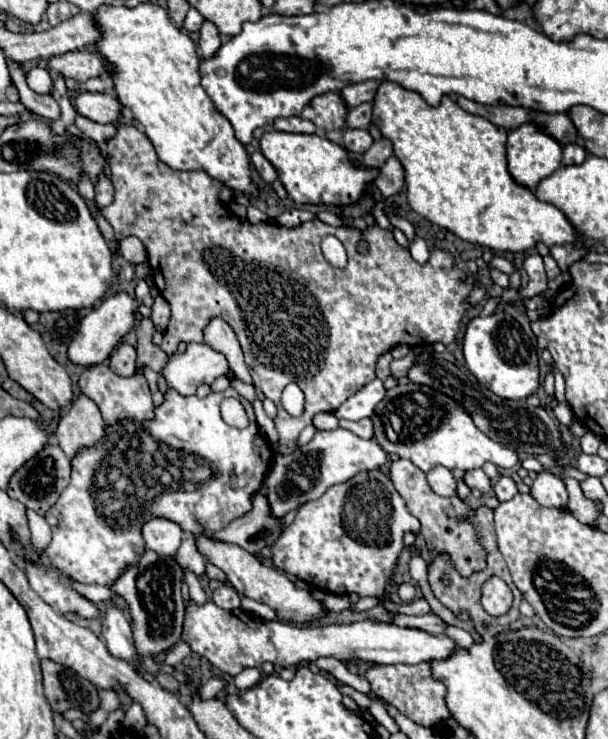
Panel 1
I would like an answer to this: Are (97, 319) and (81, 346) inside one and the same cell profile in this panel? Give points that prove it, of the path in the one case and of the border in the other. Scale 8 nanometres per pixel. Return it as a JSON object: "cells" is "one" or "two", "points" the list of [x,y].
{"cells":"one","points":[[90,333]]}

